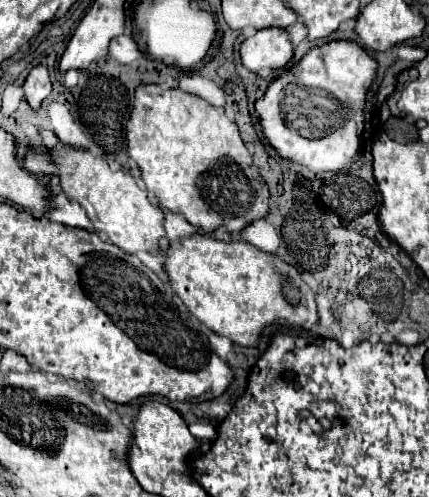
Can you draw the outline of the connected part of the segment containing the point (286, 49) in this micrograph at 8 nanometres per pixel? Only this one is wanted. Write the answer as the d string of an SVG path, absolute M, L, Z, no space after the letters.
M278 27L260 29L240 45L242 65L254 73L260 69L280 69L292 59L292 55L294 49L288 41L288 33Z

